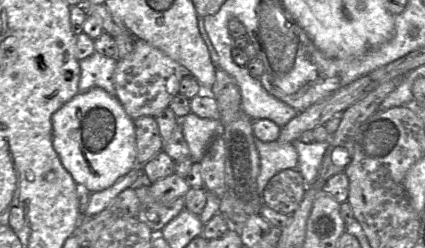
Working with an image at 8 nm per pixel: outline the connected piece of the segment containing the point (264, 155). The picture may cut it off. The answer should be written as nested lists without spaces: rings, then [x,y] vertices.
[[[255,137],[259,153],[260,171],[257,177],[257,188],[262,196],[269,180],[284,169],[296,169],[299,156],[293,143],[282,143],[278,140],[263,142]]]

